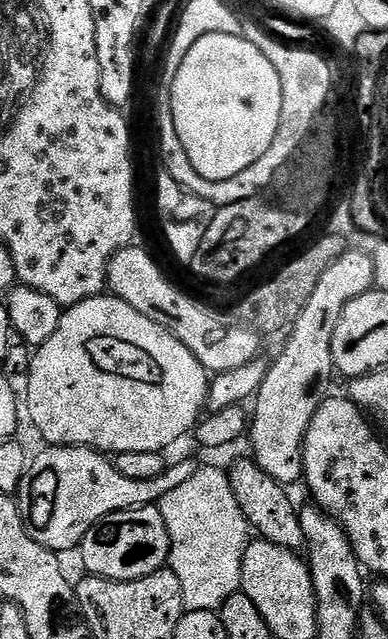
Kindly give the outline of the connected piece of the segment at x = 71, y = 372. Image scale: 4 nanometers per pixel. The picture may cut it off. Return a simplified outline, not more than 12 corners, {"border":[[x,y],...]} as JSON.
{"border":[[114,296],[60,313],[26,417],[47,446],[163,452],[209,372]]}

